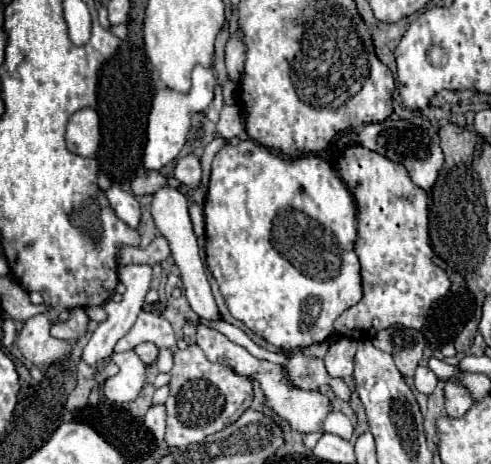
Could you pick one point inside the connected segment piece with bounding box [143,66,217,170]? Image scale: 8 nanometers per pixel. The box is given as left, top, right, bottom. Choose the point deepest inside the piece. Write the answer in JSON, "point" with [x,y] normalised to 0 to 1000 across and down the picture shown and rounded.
{"point":[346,259]}

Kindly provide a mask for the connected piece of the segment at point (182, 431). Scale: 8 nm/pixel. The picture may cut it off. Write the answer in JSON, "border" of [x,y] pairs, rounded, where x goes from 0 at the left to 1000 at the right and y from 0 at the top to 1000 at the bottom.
{"border":[[[385,741],[381,754],[356,759],[356,789],[348,797],[340,879],[340,935],[336,953],[352,966],[373,966],[389,953],[413,953],[426,935],[438,935],[479,909],[515,866],[515,819],[479,806],[454,780],[426,780],[401,741]]]}

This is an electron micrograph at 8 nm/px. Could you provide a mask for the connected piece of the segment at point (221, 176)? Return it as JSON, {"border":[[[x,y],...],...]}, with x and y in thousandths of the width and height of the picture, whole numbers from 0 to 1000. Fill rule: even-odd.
{"border":[[[487,302],[483,310],[454,315],[434,341],[434,366],[426,388],[426,414],[418,427],[418,509],[426,534],[426,586],[446,612],[446,625],[458,642],[458,655],[475,685],[491,690],[511,716],[540,728],[548,741],[593,754],[593,750],[625,750],[637,741],[654,741],[678,716],[678,694],[715,659],[735,647],[735,595],[731,595],[731,560],[723,547],[723,513],[727,513],[727,474],[723,474],[723,431],[711,405],[682,379],[678,362],[650,336],[625,332],[609,341],[589,341],[548,319],[536,319],[519,302]]]}

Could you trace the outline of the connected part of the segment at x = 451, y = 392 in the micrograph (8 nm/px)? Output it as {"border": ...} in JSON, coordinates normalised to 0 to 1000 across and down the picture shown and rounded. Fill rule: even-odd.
{"border":[[[906,823],[902,853],[906,853],[906,884],[910,884],[910,892],[919,901],[943,897],[959,879],[959,871],[963,871],[963,858],[959,858],[955,841],[943,828]]]}

